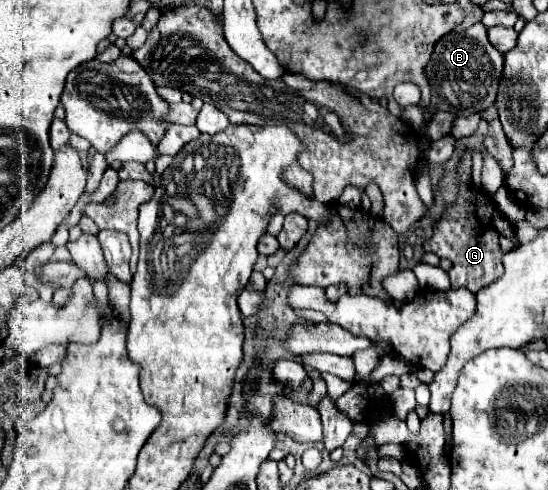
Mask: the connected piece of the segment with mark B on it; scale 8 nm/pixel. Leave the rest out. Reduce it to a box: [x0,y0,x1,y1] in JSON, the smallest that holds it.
[424,24,504,116]

